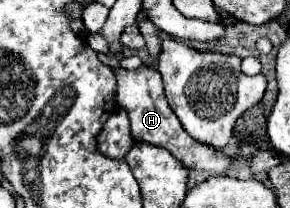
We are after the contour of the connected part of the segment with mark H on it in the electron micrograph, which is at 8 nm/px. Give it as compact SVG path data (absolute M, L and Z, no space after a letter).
M140 65L136 69L124 69L124 67L114 67L112 69L118 81L118 105L128 113L130 117L130 131L134 141L140 143L152 143L158 147L168 149L186 169L196 169L196 171L212 171L212 173L222 173L226 171L232 163L234 157L222 153L220 149L200 143L196 139L192 139L184 127L180 125L178 117L174 115L174 111L170 109L166 95L162 91L162 79L160 79L160 71L148 65Z

